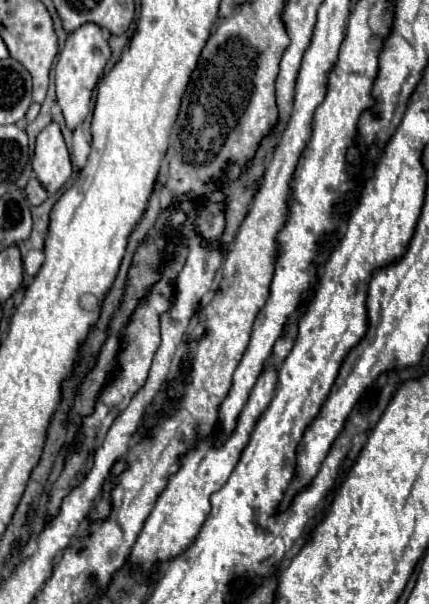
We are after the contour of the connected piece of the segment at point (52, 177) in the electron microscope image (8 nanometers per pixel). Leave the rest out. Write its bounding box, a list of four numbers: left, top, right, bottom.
[32,121,72,193]

